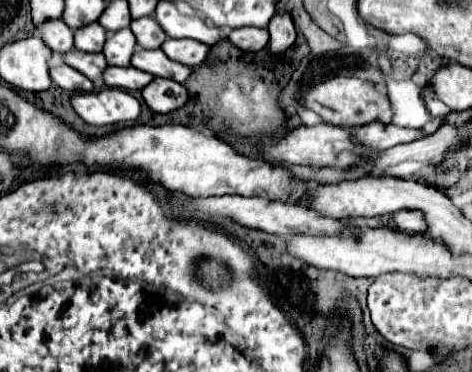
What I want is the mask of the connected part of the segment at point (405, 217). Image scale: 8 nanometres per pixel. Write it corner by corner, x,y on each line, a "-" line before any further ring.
400,210
394,216
394,224
402,232
426,232
424,216
416,210

